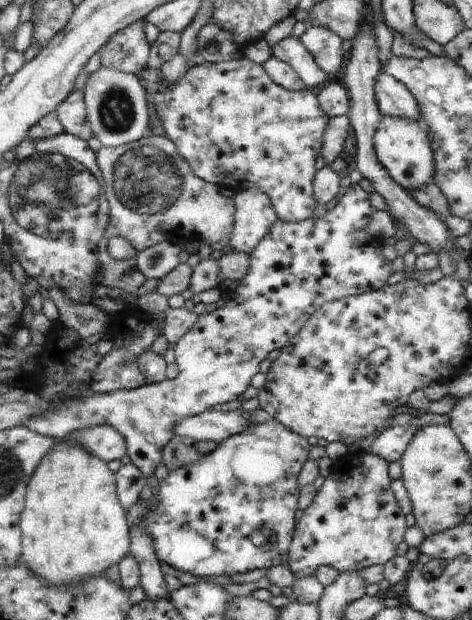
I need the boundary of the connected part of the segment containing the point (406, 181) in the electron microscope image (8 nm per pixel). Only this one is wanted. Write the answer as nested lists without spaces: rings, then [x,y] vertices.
[[[384,115],[378,124],[374,147],[381,164],[404,189],[418,189],[435,182],[436,157],[432,138],[420,122]]]

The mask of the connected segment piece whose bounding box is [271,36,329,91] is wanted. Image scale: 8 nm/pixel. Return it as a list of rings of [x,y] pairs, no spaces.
[[[290,36],[281,40],[271,50],[275,57],[290,64],[314,91],[323,87],[323,82],[329,78],[329,73],[316,63],[314,56],[299,37]]]

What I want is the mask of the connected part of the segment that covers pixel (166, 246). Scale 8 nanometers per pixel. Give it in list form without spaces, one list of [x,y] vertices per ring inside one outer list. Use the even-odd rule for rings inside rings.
[[[161,243],[137,253],[137,268],[147,277],[164,279],[181,264],[181,247],[175,243]]]

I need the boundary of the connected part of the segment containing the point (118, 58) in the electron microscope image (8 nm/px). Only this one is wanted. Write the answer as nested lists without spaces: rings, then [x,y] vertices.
[[[144,19],[132,24],[125,29],[124,33],[109,40],[101,52],[99,52],[102,65],[138,76],[148,67],[152,45],[149,45],[149,42],[147,42],[147,36],[145,36],[145,30],[143,30],[143,22],[147,22],[147,20]]]

